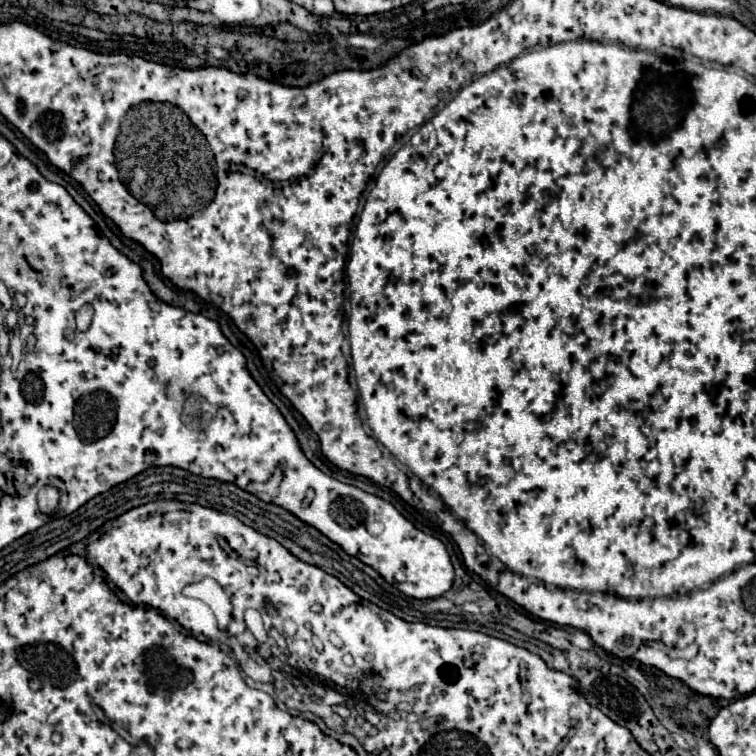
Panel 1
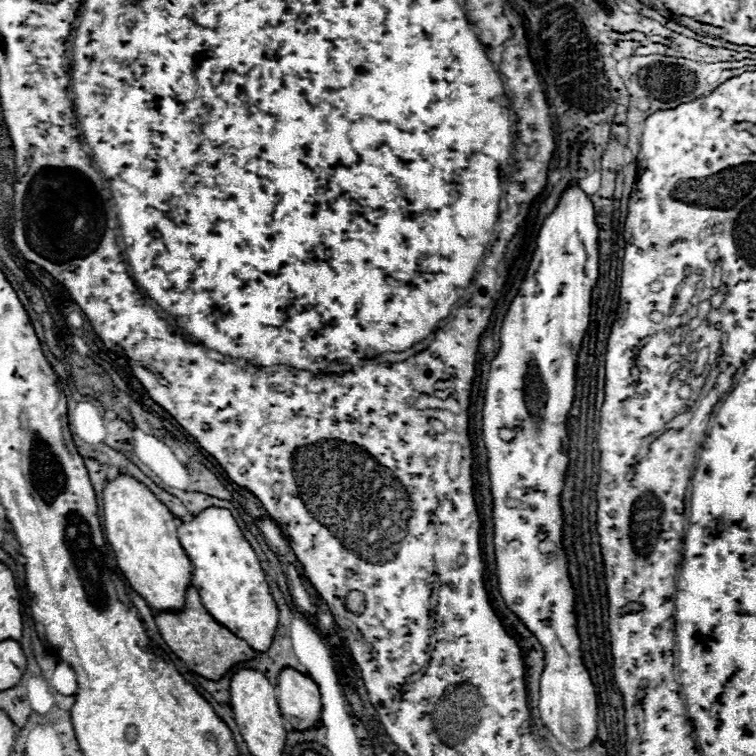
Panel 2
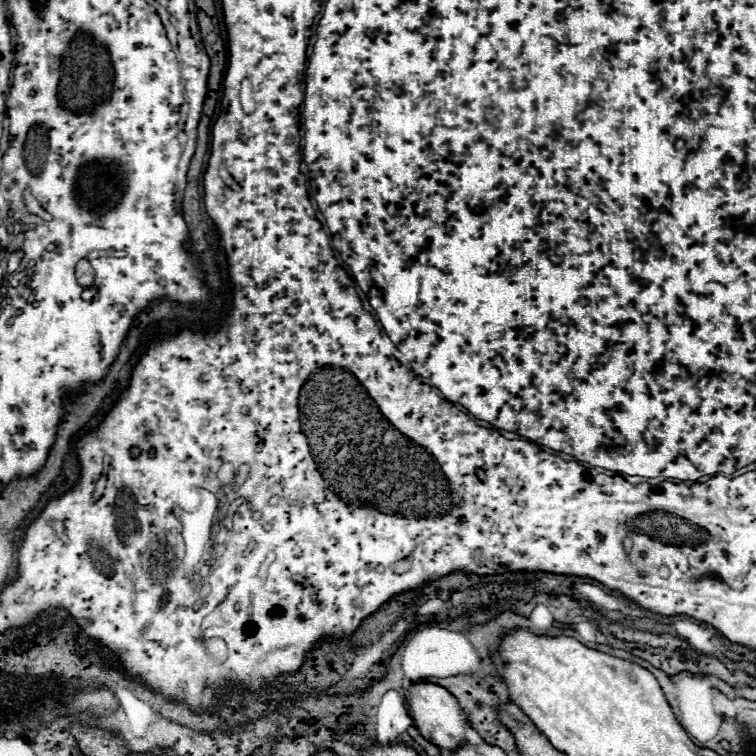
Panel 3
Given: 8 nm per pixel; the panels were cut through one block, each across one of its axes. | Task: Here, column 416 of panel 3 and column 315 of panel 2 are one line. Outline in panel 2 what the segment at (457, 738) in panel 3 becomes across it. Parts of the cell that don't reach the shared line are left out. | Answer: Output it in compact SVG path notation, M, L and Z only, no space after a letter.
M284 668L278 682L278 704L280 712L290 724L304 732L318 728L322 700L316 682L292 668Z

